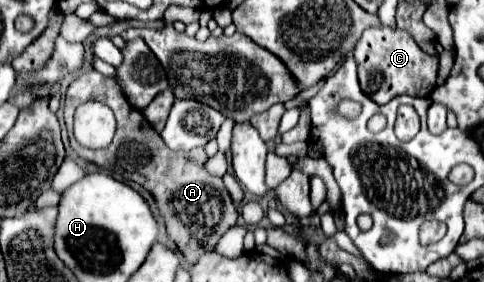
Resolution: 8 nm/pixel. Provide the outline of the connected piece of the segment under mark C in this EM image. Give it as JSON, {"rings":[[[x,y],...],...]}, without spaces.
{"rings":[[[371,26],[355,44],[353,54],[359,66],[361,90],[379,106],[401,94],[429,96],[437,86],[439,58],[423,52],[407,30],[391,26]]]}

